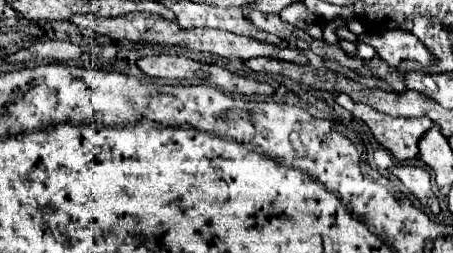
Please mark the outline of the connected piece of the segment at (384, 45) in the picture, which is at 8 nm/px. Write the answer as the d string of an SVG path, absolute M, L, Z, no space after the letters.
M383 30L383 32L367 32L367 38L359 38L359 42L367 42L375 48L375 56L385 60L391 68L399 68L403 60L415 60L421 66L429 66L433 62L433 54L421 46L421 40L409 34L407 30Z

